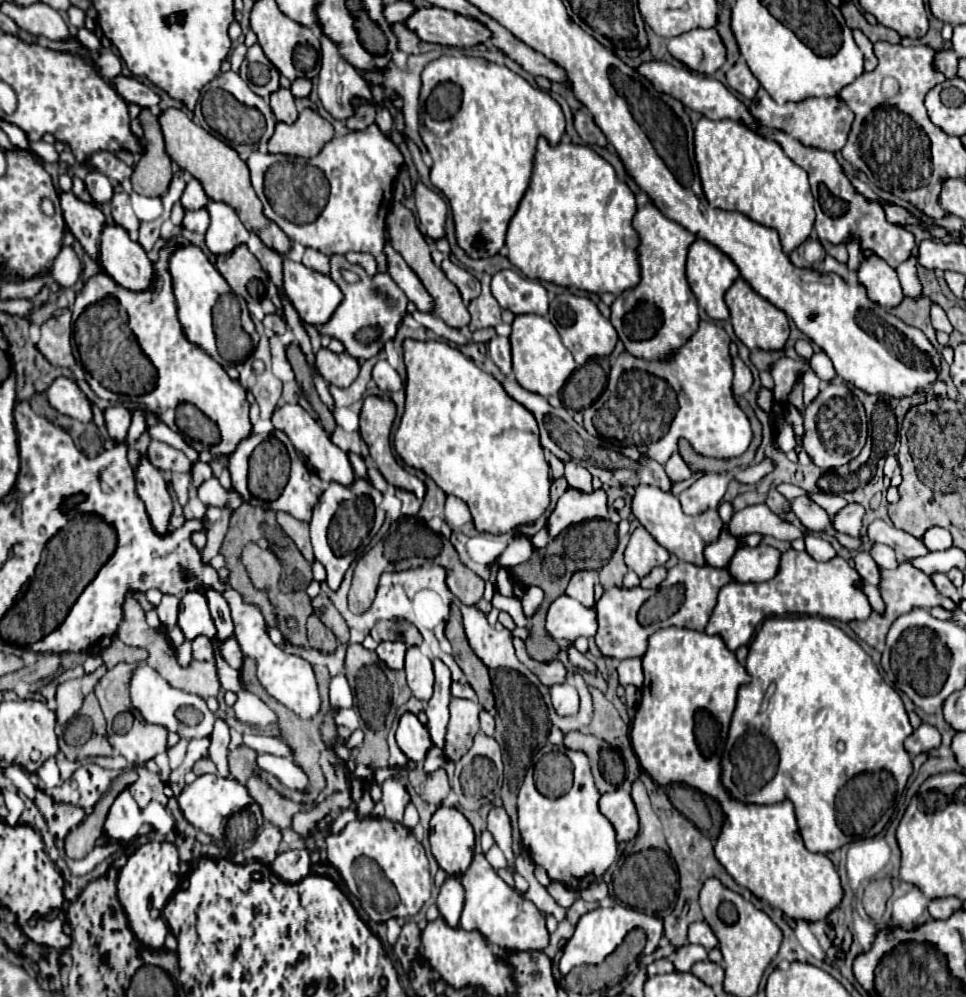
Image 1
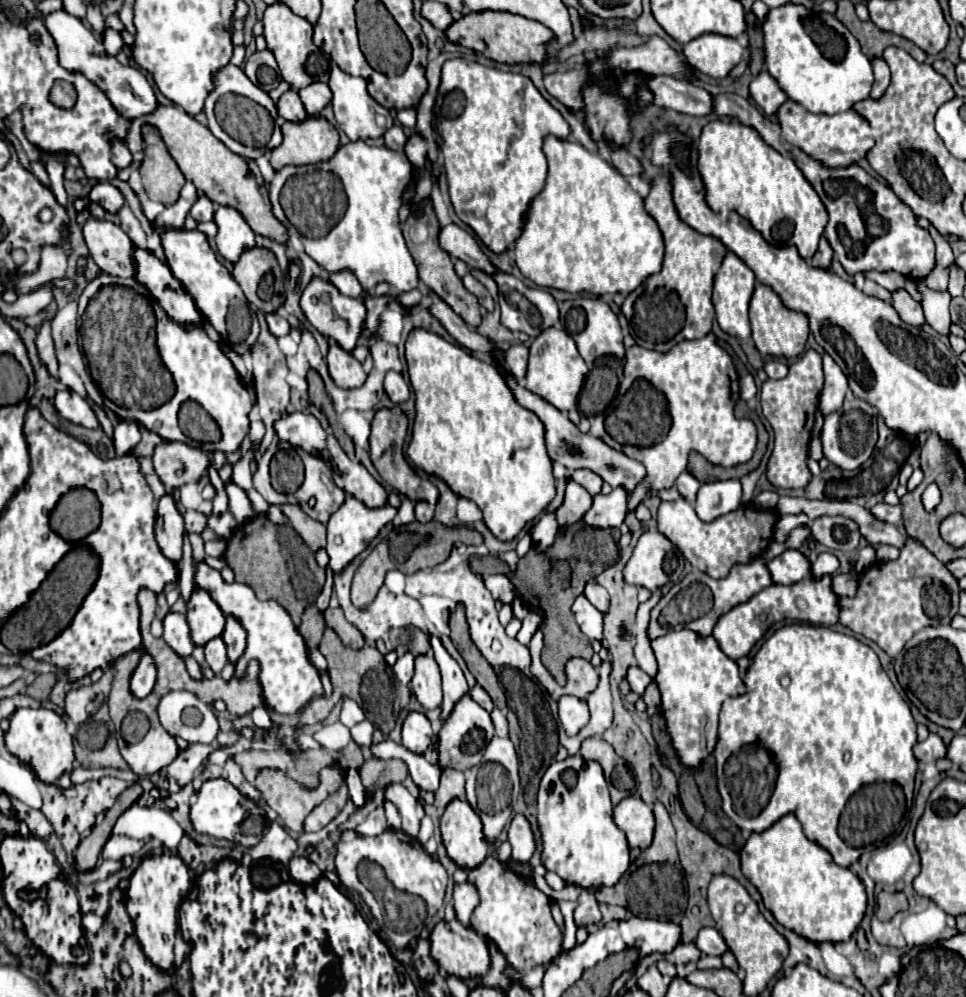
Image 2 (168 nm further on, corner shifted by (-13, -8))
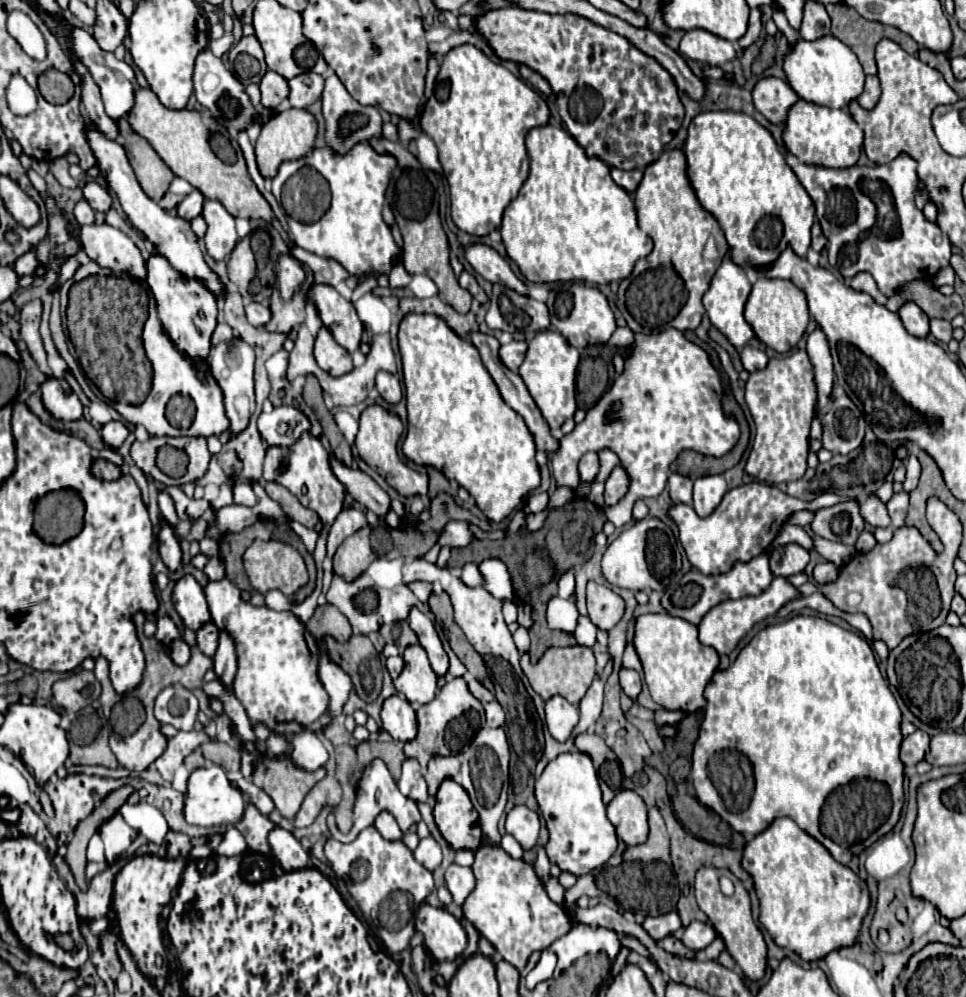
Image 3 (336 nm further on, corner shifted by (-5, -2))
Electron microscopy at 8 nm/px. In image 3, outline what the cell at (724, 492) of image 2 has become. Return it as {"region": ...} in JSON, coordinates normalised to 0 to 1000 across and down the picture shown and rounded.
{"region":[[[731,476],[718,482],[718,513],[723,519],[735,517],[754,492],[749,476]]]}

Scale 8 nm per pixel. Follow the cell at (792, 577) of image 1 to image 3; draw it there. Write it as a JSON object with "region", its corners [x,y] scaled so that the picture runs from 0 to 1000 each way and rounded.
{"region":[[[801,579],[801,583],[797,585],[795,591],[791,591],[787,597],[776,597],[776,599],[768,599],[768,601],[754,601],[743,605],[741,609],[737,609],[727,625],[723,627],[725,633],[725,643],[733,649],[739,649],[745,657],[754,657],[760,653],[760,649],[766,645],[766,641],[787,623],[791,623],[797,617],[803,617],[814,605],[826,601],[826,591],[812,579]]]}

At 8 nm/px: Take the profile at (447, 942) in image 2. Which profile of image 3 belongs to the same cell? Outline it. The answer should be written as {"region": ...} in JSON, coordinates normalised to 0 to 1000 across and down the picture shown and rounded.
{"region":[[[435,908],[431,932],[439,938],[439,948],[451,964],[470,964],[484,948],[484,938],[476,924],[455,910]]]}

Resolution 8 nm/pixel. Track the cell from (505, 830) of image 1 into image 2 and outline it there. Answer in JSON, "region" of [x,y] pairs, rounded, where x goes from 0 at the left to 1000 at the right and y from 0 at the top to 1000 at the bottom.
{"region":[[[534,817],[526,829],[526,844],[530,848],[530,862],[534,866],[542,866],[555,854],[553,834],[542,817]]]}

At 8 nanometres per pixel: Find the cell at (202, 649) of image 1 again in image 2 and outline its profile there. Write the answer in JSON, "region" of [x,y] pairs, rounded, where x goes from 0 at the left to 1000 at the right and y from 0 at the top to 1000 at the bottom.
{"region":[[[224,639],[224,641],[217,641],[213,647],[211,647],[211,653],[213,653],[213,665],[217,667],[217,671],[226,677],[232,667],[236,665],[234,661],[234,647],[230,643],[230,639]]]}

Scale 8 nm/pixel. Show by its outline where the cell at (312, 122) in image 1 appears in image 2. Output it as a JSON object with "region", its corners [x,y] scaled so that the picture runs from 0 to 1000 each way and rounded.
{"region":[[[335,119],[292,123],[292,143],[280,151],[284,172],[296,165],[321,165],[342,159],[350,149],[350,131]]]}

